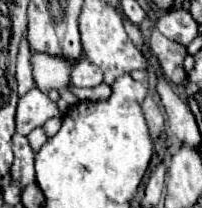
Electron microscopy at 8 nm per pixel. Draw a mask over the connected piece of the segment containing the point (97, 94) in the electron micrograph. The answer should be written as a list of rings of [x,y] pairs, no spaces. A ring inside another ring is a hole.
[[[106,83],[98,85],[98,87],[92,87],[92,89],[78,89],[78,87],[70,87],[78,99],[82,101],[104,101],[110,97],[110,87]]]

